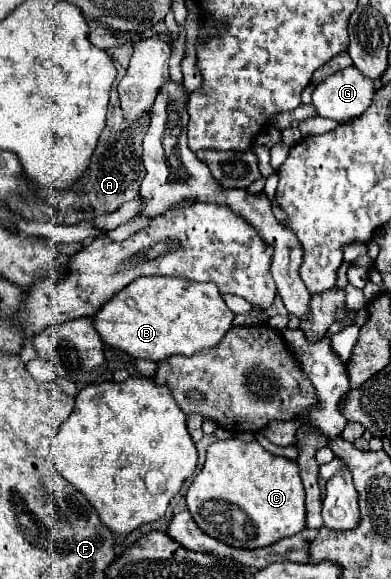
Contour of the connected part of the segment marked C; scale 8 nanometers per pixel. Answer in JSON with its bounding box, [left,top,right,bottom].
[187,441,305,549]

